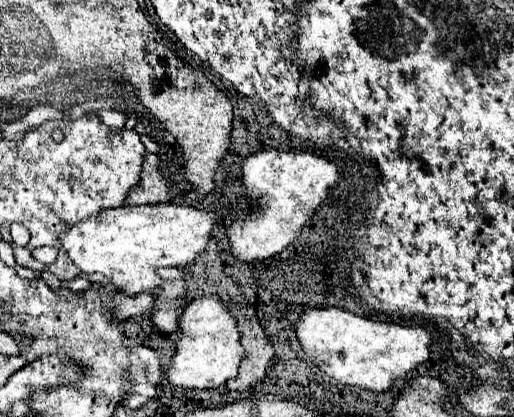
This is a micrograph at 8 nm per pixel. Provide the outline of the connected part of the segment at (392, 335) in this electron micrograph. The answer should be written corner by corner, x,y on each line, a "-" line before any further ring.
337,306
309,308
295,322
295,336
307,358
327,376
345,386
363,390
389,390
407,378
411,370
429,360
431,334
417,326
401,326
391,322
375,322
355,316

